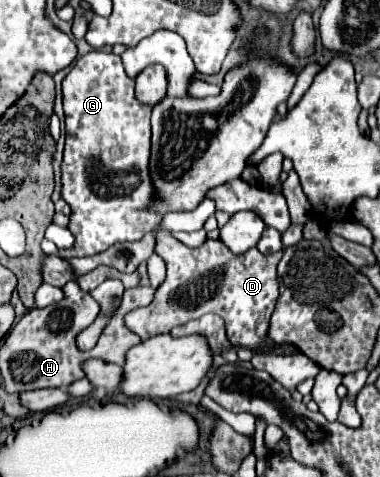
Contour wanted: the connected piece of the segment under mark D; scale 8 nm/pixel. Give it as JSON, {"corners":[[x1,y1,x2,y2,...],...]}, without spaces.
{"corners":[[160,230,156,236,156,254,160,254,166,262,166,280,156,288,150,306,134,310,126,316,126,326,142,340,148,340,160,332,170,332,174,326,182,326,204,314,218,314,224,318,230,344,252,350,252,366,268,372,284,388,294,390,296,384,306,378,314,378,320,372,318,364,298,350,292,354,264,352,280,346,268,336,268,326,278,300,276,266,282,258,282,250,262,254,258,248,250,248,250,252,234,256,220,240,206,240,202,246,190,248,172,238,168,230]]}

